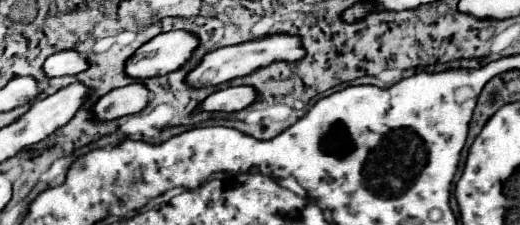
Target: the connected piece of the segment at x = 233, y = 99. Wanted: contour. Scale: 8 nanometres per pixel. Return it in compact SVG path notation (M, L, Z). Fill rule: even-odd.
M237 86L237 88L225 88L209 94L195 112L237 112L247 108L255 100L255 90L249 86Z

